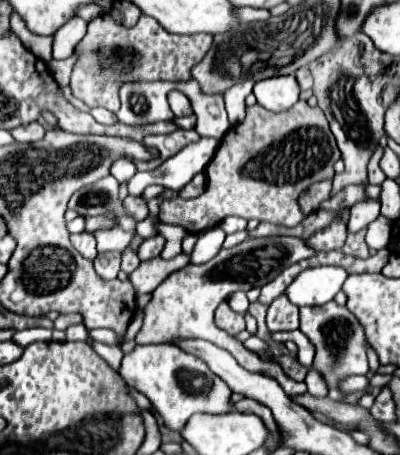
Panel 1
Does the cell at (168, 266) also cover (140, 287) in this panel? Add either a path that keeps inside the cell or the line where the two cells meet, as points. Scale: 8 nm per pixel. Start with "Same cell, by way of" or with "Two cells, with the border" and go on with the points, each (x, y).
Same cell, by way of (151, 273)

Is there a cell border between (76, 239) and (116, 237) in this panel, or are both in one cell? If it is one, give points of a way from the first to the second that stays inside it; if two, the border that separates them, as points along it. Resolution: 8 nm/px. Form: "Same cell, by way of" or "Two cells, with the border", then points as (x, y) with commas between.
Two cells, with the border (91, 233), (95, 237), (95, 240), (97, 241), (98, 253)

